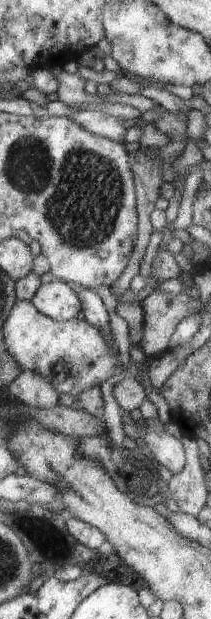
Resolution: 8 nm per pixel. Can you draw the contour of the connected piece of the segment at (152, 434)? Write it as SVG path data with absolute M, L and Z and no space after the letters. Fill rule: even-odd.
M146 420L146 431L142 434L153 457L174 476L184 472L187 465L187 450L182 440L163 432L159 420Z

